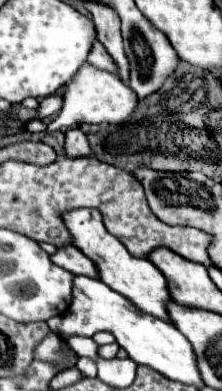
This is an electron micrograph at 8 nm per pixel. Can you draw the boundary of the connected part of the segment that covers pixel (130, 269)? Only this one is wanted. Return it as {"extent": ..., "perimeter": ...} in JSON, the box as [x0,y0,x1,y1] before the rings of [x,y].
{"extent":[62,208,170,320],"perimeter":[[[94,208],[70,210],[70,212],[62,214],[62,222],[72,236],[72,244],[94,262],[94,266],[98,270],[98,278],[104,284],[108,284],[112,290],[120,292],[122,296],[128,296],[128,300],[132,300],[132,304],[140,306],[142,312],[168,320],[168,316],[164,316],[164,300],[170,300],[170,296],[168,296],[168,286],[166,286],[162,272],[156,270],[156,266],[150,260],[132,256],[126,250],[126,246],[104,228],[100,212],[96,212]]]}

